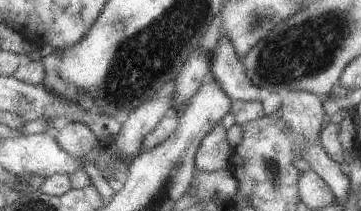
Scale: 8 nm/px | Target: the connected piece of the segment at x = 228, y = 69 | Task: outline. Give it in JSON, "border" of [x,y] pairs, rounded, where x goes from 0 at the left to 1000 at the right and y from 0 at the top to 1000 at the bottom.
{"border":[[[609,156],[598,175],[598,204],[587,223],[587,299],[582,299],[582,346],[587,365],[609,393],[620,441],[632,450],[637,479],[676,479],[698,488],[715,479],[726,488],[748,441],[726,431],[709,412],[670,308],[670,270],[654,251],[643,194],[632,166]]]}

